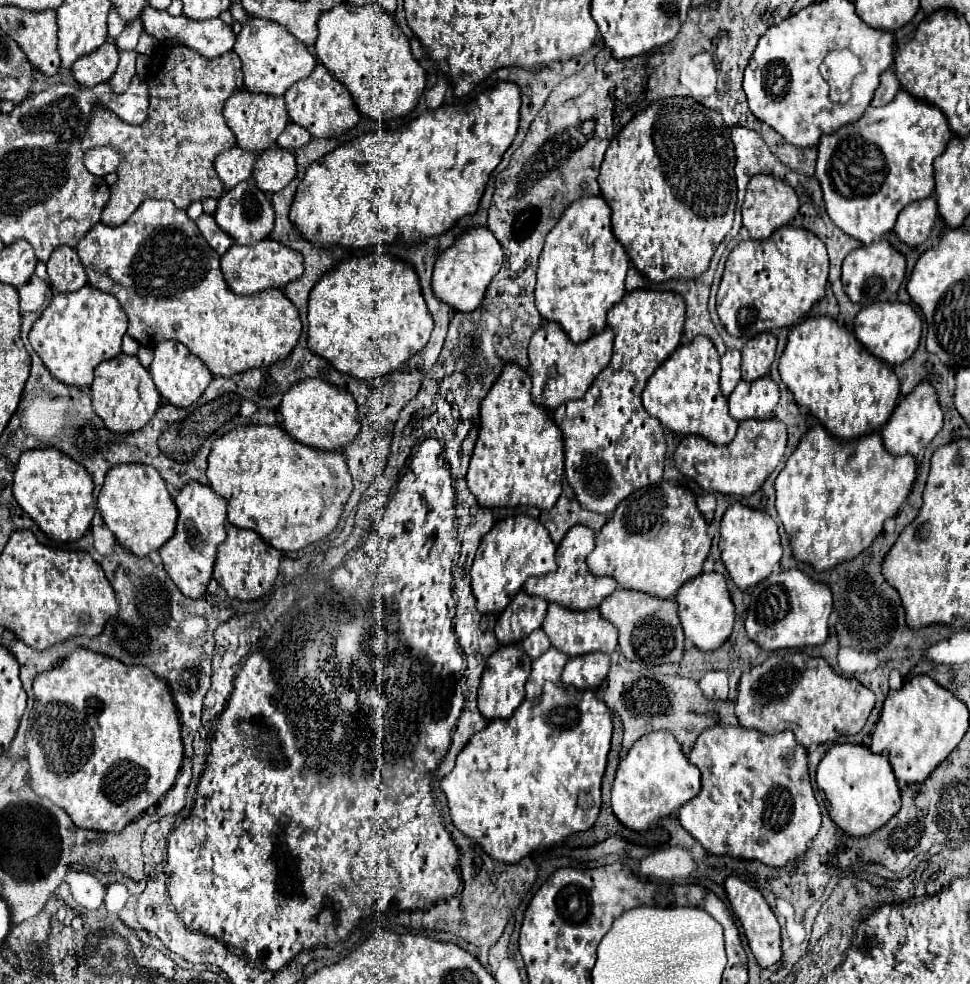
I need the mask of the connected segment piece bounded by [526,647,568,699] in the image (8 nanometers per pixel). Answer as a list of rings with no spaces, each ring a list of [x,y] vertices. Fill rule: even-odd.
[[[550,647],[544,655],[532,661],[532,673],[526,683],[526,699],[536,699],[542,693],[542,687],[546,681],[560,681],[560,675],[564,671],[564,665],[568,661],[568,655],[562,651],[556,651]]]

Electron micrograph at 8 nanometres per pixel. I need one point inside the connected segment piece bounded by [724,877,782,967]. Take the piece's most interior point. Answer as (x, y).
(761, 927)

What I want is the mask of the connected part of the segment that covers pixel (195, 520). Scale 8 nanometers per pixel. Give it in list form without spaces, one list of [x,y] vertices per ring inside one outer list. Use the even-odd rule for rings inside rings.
[[[188,483],[184,491],[174,497],[178,507],[178,525],[170,541],[160,549],[164,569],[174,585],[190,599],[200,599],[212,579],[212,567],[218,545],[226,539],[226,503],[210,487],[202,483]]]

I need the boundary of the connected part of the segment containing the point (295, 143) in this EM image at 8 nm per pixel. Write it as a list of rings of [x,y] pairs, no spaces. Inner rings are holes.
[[[290,121],[288,127],[282,131],[282,135],[278,137],[276,143],[278,143],[278,147],[282,147],[286,151],[296,151],[296,149],[304,147],[310,139],[312,139],[312,135],[304,127],[300,127],[300,125]]]

